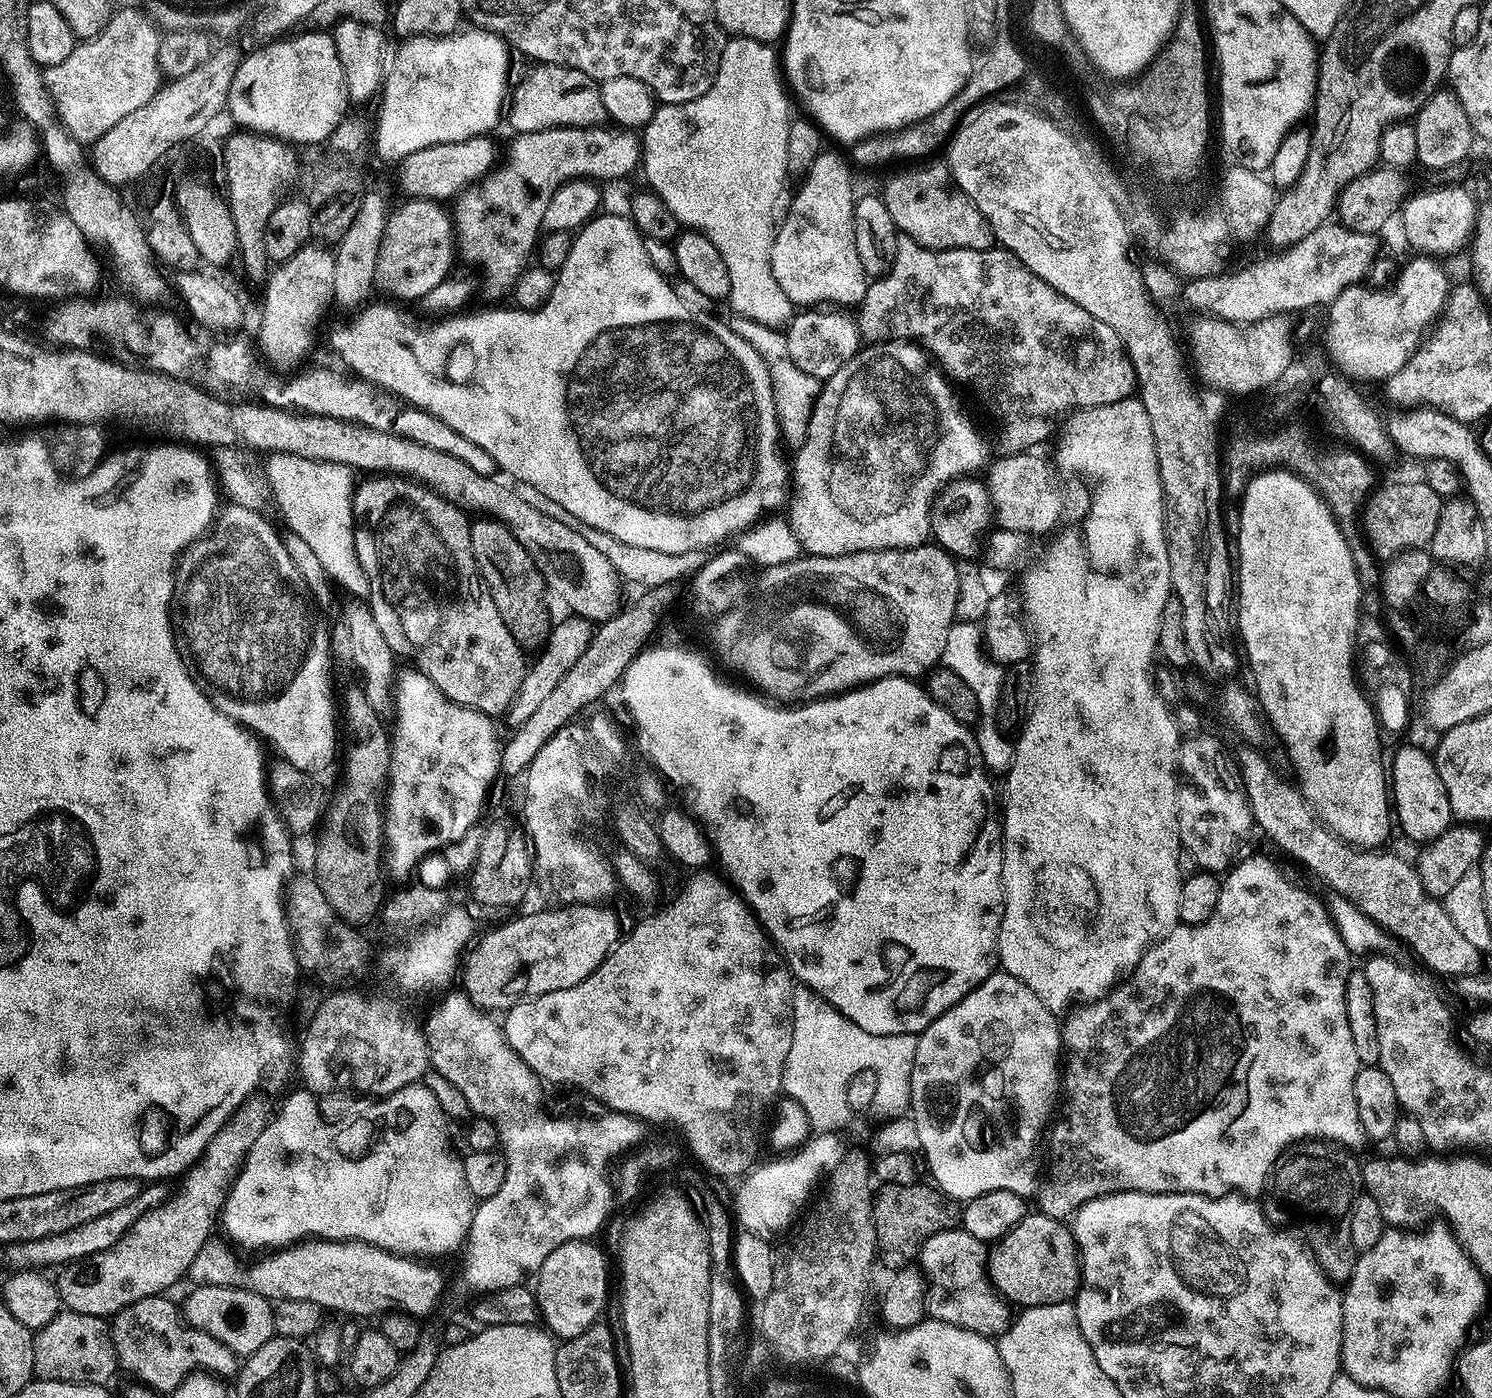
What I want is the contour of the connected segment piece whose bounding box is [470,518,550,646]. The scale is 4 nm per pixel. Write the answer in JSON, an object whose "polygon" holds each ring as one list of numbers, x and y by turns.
{"polygon":[[476,518,470,523,470,550,474,554,476,569,484,587,494,598,498,612,506,622,514,638,522,646,540,641,547,633,550,621,544,609,546,579,534,558,518,542,518,538,500,520,495,518]]}

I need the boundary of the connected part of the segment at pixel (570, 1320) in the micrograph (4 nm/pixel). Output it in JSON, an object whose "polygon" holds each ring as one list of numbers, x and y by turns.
{"polygon":[[591,1239,571,1240,558,1246,558,1250,553,1250,546,1262,542,1262,535,1277,534,1291,545,1323,547,1320,551,1335,561,1341,578,1338,582,1330,597,1323,608,1300,608,1260,603,1250,592,1243,596,1242]]}

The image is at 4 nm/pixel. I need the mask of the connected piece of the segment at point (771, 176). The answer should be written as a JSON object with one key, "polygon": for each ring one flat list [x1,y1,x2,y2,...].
{"polygon":[[745,36,729,39,722,50,718,74,706,94,702,94,685,104,660,104,655,114,650,118,650,122,645,124,642,129,642,173,644,172,645,178,648,179,647,187,658,193,662,202,666,202,666,206,670,206,674,218,678,218,680,225,688,230,703,232,706,238,710,238,710,242,714,242,718,254,722,254,722,262,726,262,726,274,730,276,727,303,732,304,731,311,738,315,745,315,746,318,753,319,754,322,764,323,770,328,779,329,781,326,787,325,794,315,792,300,786,298,786,294,778,286,772,273,772,243,778,227,778,216,775,216,776,203,780,200,784,179,789,179,790,176,786,162,786,134,788,133,790,115,788,116,789,93,786,91,786,84,782,79,782,64,778,59,777,49,775,52,772,48,775,47,771,43,763,40,751,40]]}

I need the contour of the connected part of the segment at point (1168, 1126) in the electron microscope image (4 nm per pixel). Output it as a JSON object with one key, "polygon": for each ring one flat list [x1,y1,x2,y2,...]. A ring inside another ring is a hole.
{"polygon":[[1248,856,1232,865,1230,871,1223,877,1218,894,1218,906,1214,914,1204,924,1182,924,1176,925,1176,929,1170,935,1164,936,1156,941,1144,956,1136,964,1131,973,1132,978,1125,979,1116,988,1108,993,1103,1000,1095,1000,1079,1009,1073,1020,1063,1023,1062,1044,1066,1049,1066,1063,1062,1068,1062,1090,1068,1096,1068,1106,1064,1120,1060,1124,1053,1123,1046,1144,1052,1151,1052,1161,1046,1164,1046,1179,1038,1188,1039,1211,1045,1212,1047,1216,1053,1216,1056,1220,1067,1221,1083,1204,1090,1202,1099,1196,1109,1196,1112,1192,1193,1192,1199,1196,1226,1196,1229,1194,1243,1194,1249,1198,1259,1197,1259,1192,1265,1191,1269,1183,1272,1170,1277,1160,1284,1155,1286,1149,1292,1146,1295,1140,1308,1140,1311,1136,1317,1136,1320,1140,1337,1140,1337,1145,1356,1144,1365,1139,1364,1127,1358,1118,1358,1102,1354,1102,1354,1078,1358,1078,1361,1070,1361,1062,1358,1054,1354,1051,1354,1042,1350,1035,1350,1022,1346,1022,1346,982,1349,972,1353,971,1353,957,1336,929,1336,923,1332,920,1332,914,1328,911,1327,903,1319,900,1312,892,1307,892,1300,884,1295,884,1274,861,1268,856],[1120,1112,1128,1112,1128,1124]]}

